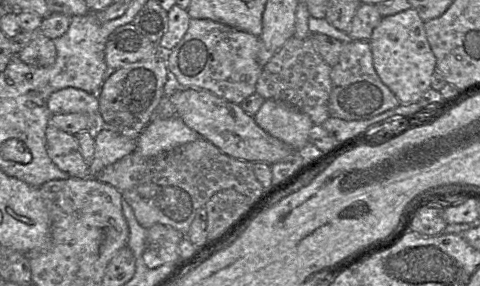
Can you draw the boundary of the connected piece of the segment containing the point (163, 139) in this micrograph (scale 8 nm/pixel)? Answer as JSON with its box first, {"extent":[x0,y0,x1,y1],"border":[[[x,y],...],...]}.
{"extent":[133,117,200,157],"border":[[[179,117],[153,118],[138,136],[133,152],[144,157],[154,157],[200,137]]]}

